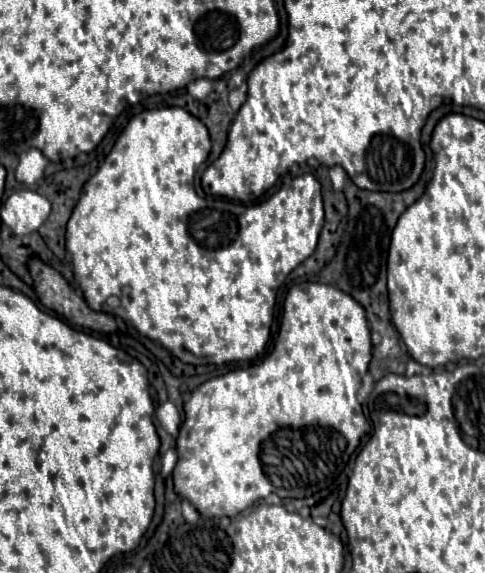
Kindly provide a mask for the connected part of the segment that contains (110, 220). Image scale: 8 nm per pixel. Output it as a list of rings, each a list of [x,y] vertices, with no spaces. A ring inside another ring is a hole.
[[[174,106],[174,108],[162,108],[162,110],[146,110],[138,116],[134,116],[128,122],[126,130],[120,134],[120,138],[116,140],[112,152],[106,156],[102,168],[84,184],[80,200],[68,220],[68,230],[65,233],[66,252],[72,260],[74,278],[82,288],[86,304],[92,310],[102,310],[108,296],[120,296],[120,298],[128,296],[128,300],[124,300],[122,306],[116,310],[116,314],[120,318],[124,318],[126,322],[130,320],[130,324],[140,334],[146,334],[150,340],[160,342],[178,360],[195,366],[250,360],[250,358],[256,358],[264,350],[266,342],[271,338],[272,312],[274,312],[276,292],[278,292],[280,284],[286,280],[286,276],[316,250],[318,234],[324,225],[324,205],[322,196],[320,196],[320,184],[312,174],[302,174],[302,176],[294,178],[292,188],[280,188],[276,194],[272,194],[270,198],[266,198],[264,202],[254,204],[254,206],[246,206],[246,204],[238,204],[238,202],[236,202],[236,206],[234,206],[234,202],[226,202],[220,206],[214,204],[214,208],[208,206],[208,202],[202,200],[194,190],[196,170],[208,158],[208,154],[210,154],[208,130],[188,110]]]

